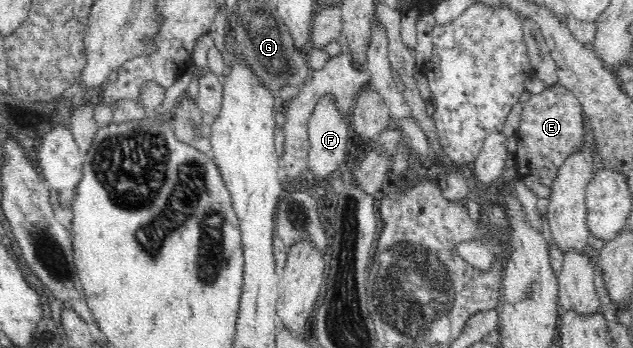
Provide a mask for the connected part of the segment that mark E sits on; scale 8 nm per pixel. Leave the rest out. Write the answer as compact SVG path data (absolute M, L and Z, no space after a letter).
M559 82L548 87L548 90L533 95L525 103L519 127L515 132L517 149L513 153L517 176L526 187L529 187L540 197L550 197L551 187L560 165L576 153L584 140L582 117L583 107L578 103L576 97Z

